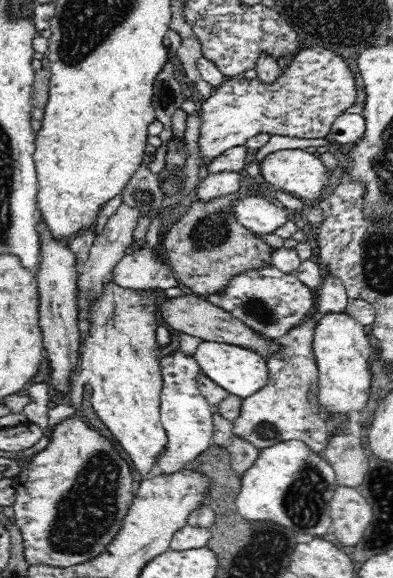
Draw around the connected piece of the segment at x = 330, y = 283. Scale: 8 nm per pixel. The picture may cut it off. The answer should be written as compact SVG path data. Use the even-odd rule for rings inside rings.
M325 273L325 279L317 292L316 312L319 315L346 313L349 299L341 280Z

